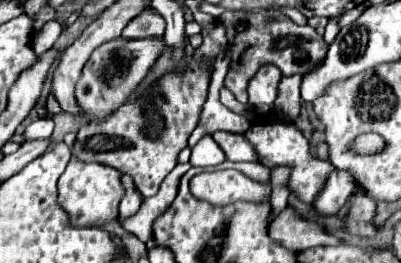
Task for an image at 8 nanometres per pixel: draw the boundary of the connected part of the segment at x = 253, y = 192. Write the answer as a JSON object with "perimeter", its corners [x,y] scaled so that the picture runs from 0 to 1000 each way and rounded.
{"perimeter":[[[519,650],[474,681],[474,726],[504,764],[564,779],[584,764],[668,764],[673,703],[638,696],[599,650]]]}

